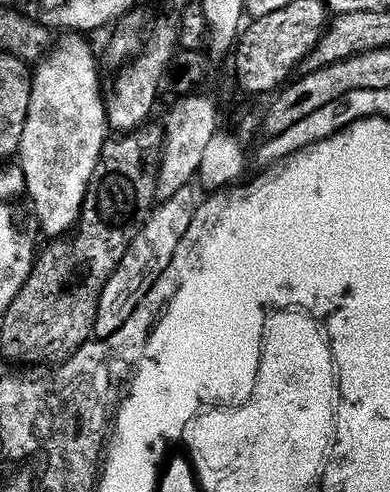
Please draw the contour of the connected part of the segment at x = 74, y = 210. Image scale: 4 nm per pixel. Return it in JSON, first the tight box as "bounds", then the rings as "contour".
{"bounds":[18,33,110,239],"contour":[[[68,33],[65,36],[61,43],[59,40],[51,48],[47,57],[40,60],[31,76],[30,109],[26,113],[26,125],[22,129],[18,152],[18,170],[25,177],[26,195],[30,197],[36,219],[43,233],[50,237],[48,239],[63,238],[77,226],[92,174],[110,135],[108,118],[104,112],[102,73],[98,68],[98,55],[96,59],[91,45],[84,40],[87,38],[76,33]]]}

